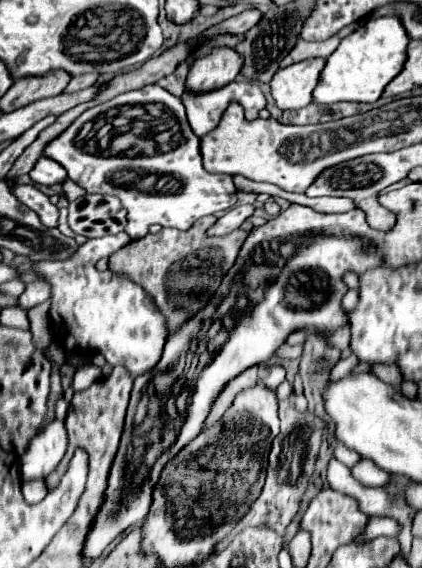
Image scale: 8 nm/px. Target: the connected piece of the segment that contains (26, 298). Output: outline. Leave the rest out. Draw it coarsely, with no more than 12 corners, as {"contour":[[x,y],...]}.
{"contour":[[46,279],[28,283],[20,295],[20,305],[32,309],[50,299]]}

